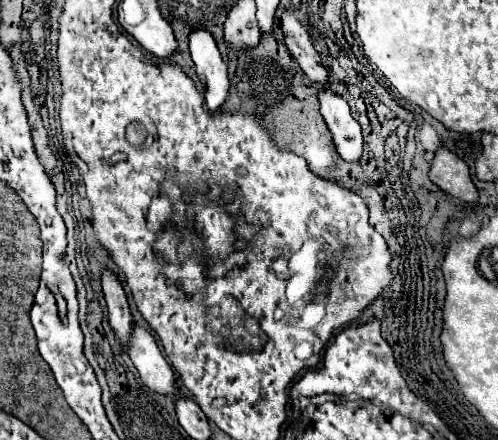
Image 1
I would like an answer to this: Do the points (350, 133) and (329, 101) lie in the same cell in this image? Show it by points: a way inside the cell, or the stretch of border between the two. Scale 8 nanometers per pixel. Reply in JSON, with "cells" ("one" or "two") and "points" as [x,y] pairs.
{"cells":"one","points":[[343,117]]}

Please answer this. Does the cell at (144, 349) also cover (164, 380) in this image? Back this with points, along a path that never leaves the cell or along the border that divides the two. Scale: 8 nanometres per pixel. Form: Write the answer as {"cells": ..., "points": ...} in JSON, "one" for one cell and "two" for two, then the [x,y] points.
{"cells":"one","points":[[149,364]]}

